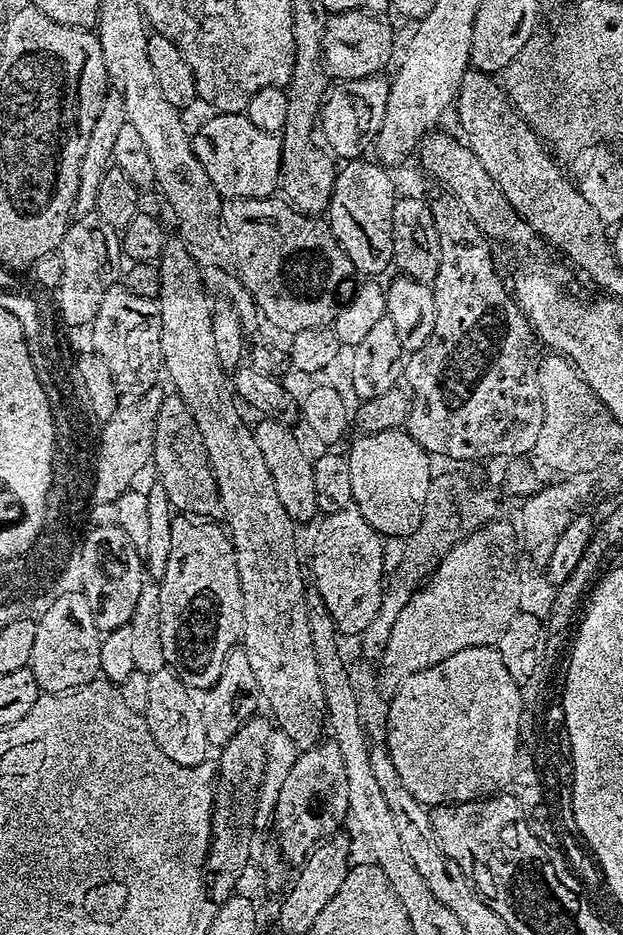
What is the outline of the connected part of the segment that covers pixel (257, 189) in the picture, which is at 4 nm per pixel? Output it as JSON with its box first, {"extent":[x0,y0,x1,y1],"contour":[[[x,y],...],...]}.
{"extent":[191,110,278,200],"contour":[[[232,110],[212,114],[197,130],[196,137],[191,137],[192,153],[208,177],[209,185],[224,198],[259,200],[271,197],[278,188],[277,137],[266,130],[258,130],[247,116],[236,114]]]}

